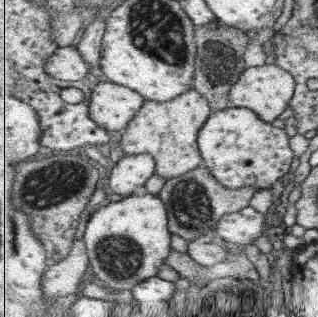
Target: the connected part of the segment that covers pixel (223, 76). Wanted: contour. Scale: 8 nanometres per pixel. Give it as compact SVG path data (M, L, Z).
M219 19L210 24L208 28L197 27L197 40L199 42L197 48L199 53L198 71L194 74L193 86L202 96L208 98L213 112L230 108L232 102L229 93L233 84L236 84L244 70L249 68L244 62L244 52L246 52L245 46L248 46L250 40L245 31L228 26Z

